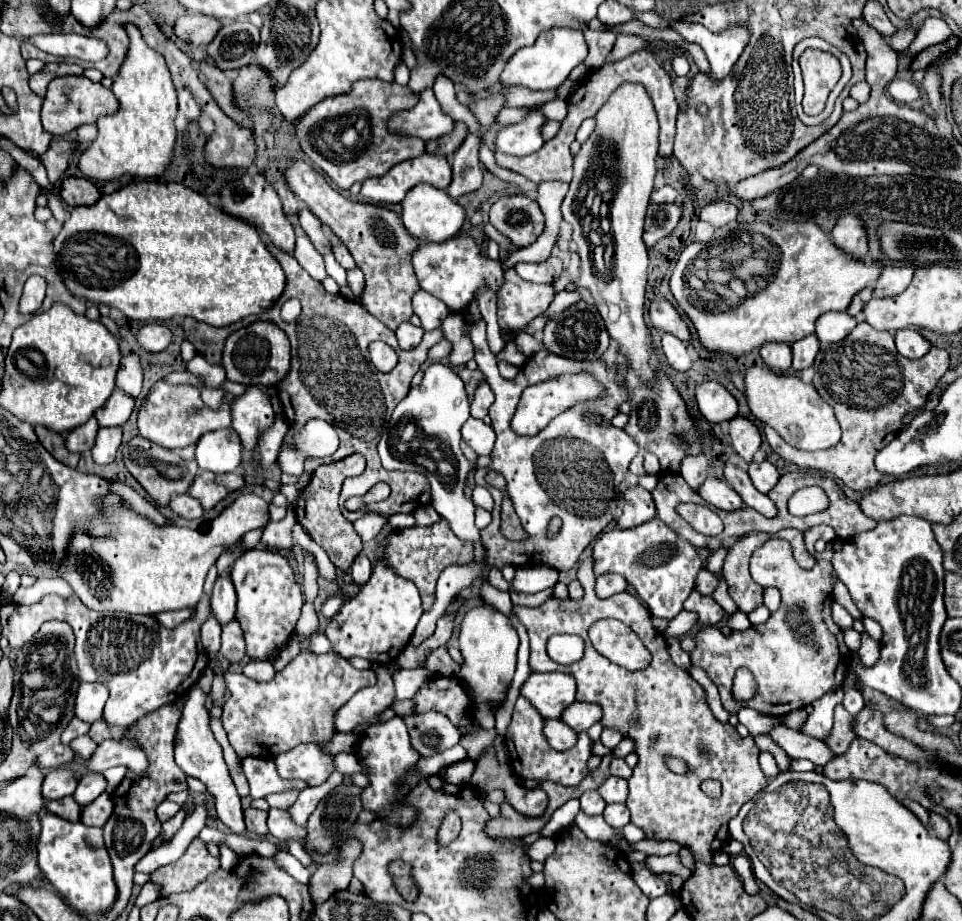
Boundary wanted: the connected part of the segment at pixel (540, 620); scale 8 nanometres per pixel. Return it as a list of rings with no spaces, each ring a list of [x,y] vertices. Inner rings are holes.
[[[587,559],[581,563],[577,579],[581,581],[581,585],[585,587],[585,595],[579,601],[573,599],[557,599],[551,597],[547,599],[541,607],[513,607],[515,615],[523,621],[523,625],[527,627],[529,639],[531,639],[531,657],[529,657],[529,667],[531,671],[561,671],[561,673],[569,673],[575,677],[577,681],[577,701],[587,701],[587,703],[597,703],[603,709],[603,717],[601,717],[601,725],[607,729],[615,729],[621,731],[627,739],[631,739],[635,743],[635,753],[639,757],[637,765],[633,769],[633,775],[629,777],[627,785],[629,785],[629,797],[625,801],[625,805],[631,811],[631,823],[641,827],[645,831],[645,839],[653,839],[653,841],[677,841],[683,849],[689,849],[693,859],[697,863],[713,863],[713,855],[723,847],[723,843],[727,841],[727,823],[729,819],[733,819],[737,815],[737,811],[741,809],[741,805],[745,805],[747,801],[751,801],[759,791],[763,791],[767,787],[767,777],[763,775],[761,767],[759,767],[759,749],[753,743],[753,737],[739,737],[739,733],[735,731],[735,727],[731,727],[729,723],[721,723],[713,717],[709,705],[707,705],[707,695],[705,689],[681,667],[677,667],[667,651],[667,639],[663,637],[663,633],[655,631],[651,625],[651,615],[649,611],[643,607],[643,603],[629,595],[629,593],[617,593],[613,597],[607,599],[599,599],[593,591],[595,587],[595,575],[593,575],[593,561]],[[599,619],[619,619],[625,625],[629,625],[639,639],[643,641],[643,645],[649,649],[651,653],[651,663],[649,667],[641,669],[641,671],[627,671],[621,669],[619,665],[613,665],[609,659],[605,659],[603,655],[599,655],[593,645],[589,645],[589,637],[587,637],[587,629],[599,621]],[[555,633],[567,633],[567,635],[579,635],[585,641],[585,655],[583,659],[579,659],[577,663],[571,665],[557,665],[549,659],[545,645],[547,639]],[[705,743],[705,747],[709,749],[707,755],[699,755],[699,745]],[[667,757],[677,757],[683,759],[687,763],[687,773],[677,775],[673,773],[665,759]],[[705,779],[717,779],[721,781],[723,787],[723,795],[719,799],[711,799],[701,791],[701,781]]]

